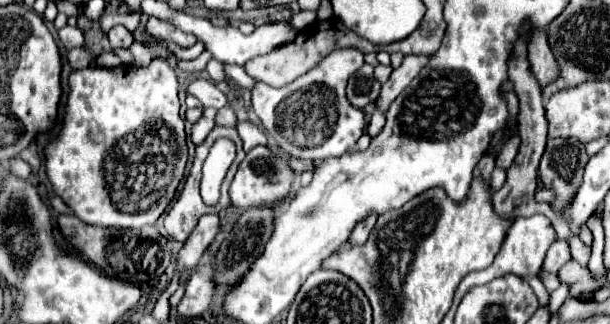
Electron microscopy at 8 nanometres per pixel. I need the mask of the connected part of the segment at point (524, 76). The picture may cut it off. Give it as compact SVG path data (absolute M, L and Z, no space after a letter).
M525 22L521 26L519 42L515 42L515 46L513 46L513 56L507 62L507 74L509 74L509 80L513 82L513 92L519 98L519 116L517 116L517 120L519 120L521 148L519 148L519 154L515 156L513 164L507 168L505 184L493 194L493 206L499 214L511 216L511 218L515 218L515 216L533 216L537 212L545 214L553 222L553 226L557 230L557 236L567 238L569 241L572 258L579 262L581 266L587 267L591 255L591 246L585 245L578 235L571 234L565 220L561 220L557 214L553 214L547 204L537 204L535 198L533 198L535 196L535 186L537 186L537 166L539 166L539 160L543 156L545 142L547 142L547 120L545 120L545 108L543 108L543 100L541 100L541 86L539 86L537 78L531 74L531 66L529 66L529 60L527 60L527 32L529 32L529 26Z

